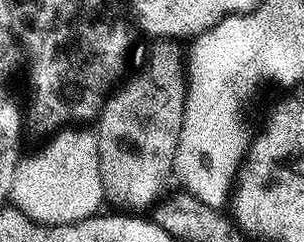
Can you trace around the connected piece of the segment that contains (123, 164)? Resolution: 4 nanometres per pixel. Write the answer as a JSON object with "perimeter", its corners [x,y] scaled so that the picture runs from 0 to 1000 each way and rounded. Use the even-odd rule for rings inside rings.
{"perimeter":[[[582,169],[507,182],[477,281],[349,405],[313,508],[355,835],[388,839],[398,851],[388,860],[438,880],[474,876],[474,855],[500,860],[543,789],[556,723],[563,740],[572,719],[569,669],[609,467],[615,244],[595,231],[599,182]]]}

